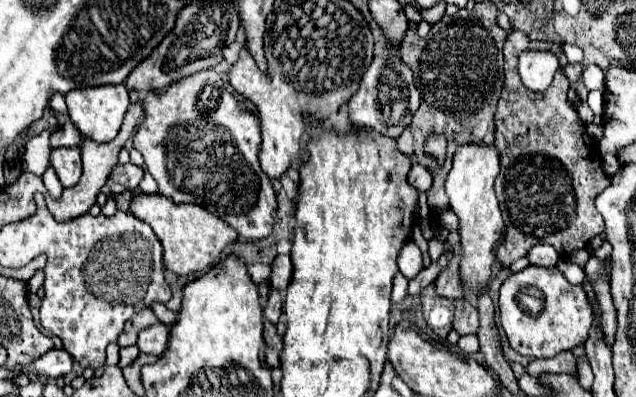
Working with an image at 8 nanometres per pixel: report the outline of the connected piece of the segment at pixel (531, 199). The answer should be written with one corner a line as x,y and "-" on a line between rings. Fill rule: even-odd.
513,31
507,41
505,41
505,83
503,91
497,103
495,111
495,149
499,151
501,157
501,173
495,179
495,193
503,211
503,221
507,225
507,235
505,241
499,245
497,257
503,267
509,267
513,261
525,257
533,245
547,243
553,245
559,253
559,257
567,259
573,255
577,249
585,249
589,241
605,231
605,223
595,209
595,197
609,187
609,177
605,175
601,167
601,157
599,157
599,145
593,137
585,133
585,123
579,119
577,111
567,103
567,91
569,91
569,81
559,69
553,83
549,85
547,91
543,93
533,93
529,91
519,77
517,71
517,61
519,55
527,49
551,49
559,63
561,69
567,65
567,57
557,43
549,41
539,41
533,43
523,31

